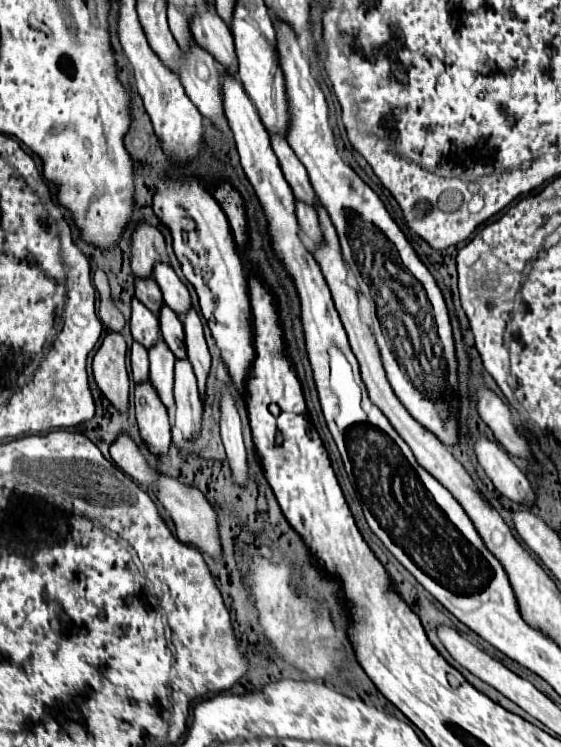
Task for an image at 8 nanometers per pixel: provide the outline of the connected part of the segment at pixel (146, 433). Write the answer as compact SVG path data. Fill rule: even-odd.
M143 381L135 385L135 407L137 407L137 423L141 429L141 437L147 447L161 455L167 453L171 445L171 431L169 431L169 417L163 401L155 393L151 381Z

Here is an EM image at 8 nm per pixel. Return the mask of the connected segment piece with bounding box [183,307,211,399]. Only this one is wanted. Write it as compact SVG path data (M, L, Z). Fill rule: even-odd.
M193 307L187 309L187 313L183 315L183 329L185 329L185 345L187 345L187 357L193 363L195 369L195 377L199 383L199 391L201 391L201 399L205 395L205 381L207 381L207 373L211 367L211 355L203 337L203 325L201 319L197 315L197 311Z

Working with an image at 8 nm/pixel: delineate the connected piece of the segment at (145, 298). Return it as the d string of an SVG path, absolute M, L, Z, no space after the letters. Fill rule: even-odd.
M135 277L135 297L143 305L147 305L147 309L151 309L155 315L159 313L163 297L161 297L161 289L153 277Z

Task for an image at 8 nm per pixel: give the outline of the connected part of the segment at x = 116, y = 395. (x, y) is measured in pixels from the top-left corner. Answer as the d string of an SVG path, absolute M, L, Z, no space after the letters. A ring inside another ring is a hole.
M107 333L93 357L93 377L103 395L125 415L129 409L129 377L125 369L125 339L121 333Z

